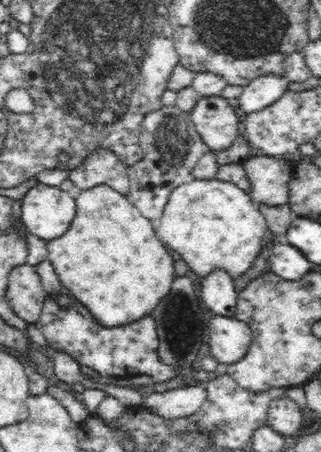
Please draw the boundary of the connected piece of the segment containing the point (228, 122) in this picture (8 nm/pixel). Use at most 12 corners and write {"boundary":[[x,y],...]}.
{"boundary":[[201,97],[190,117],[208,150],[229,148],[239,116],[223,97]]}

